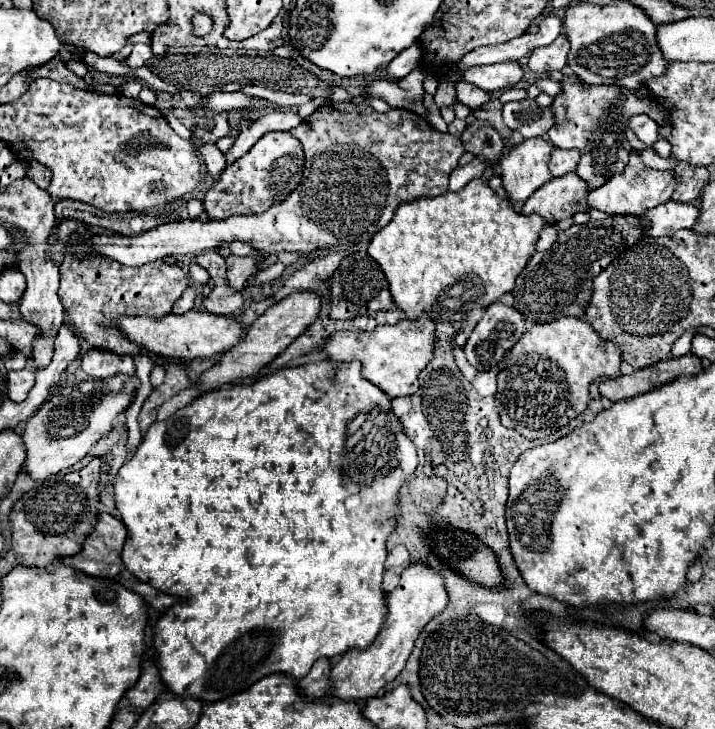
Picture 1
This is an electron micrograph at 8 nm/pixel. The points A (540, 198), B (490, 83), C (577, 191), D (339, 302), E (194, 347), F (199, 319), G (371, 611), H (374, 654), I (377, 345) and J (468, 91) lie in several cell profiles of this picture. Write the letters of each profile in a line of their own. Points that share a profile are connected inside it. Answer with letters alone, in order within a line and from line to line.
A C
B
D
E F
G
H
I
J

